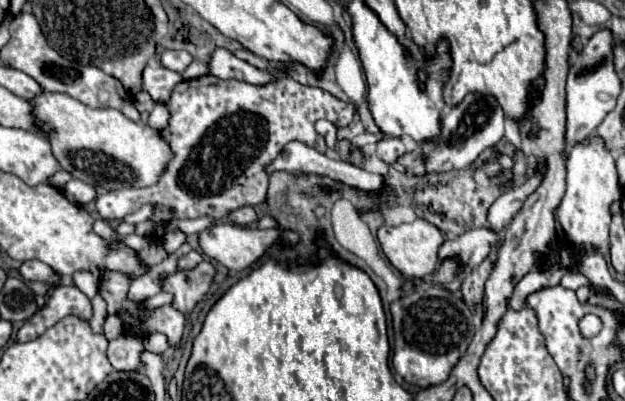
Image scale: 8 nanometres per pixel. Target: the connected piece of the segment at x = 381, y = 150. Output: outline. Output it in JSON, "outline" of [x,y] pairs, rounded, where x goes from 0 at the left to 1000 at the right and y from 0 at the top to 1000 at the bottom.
{"outline":[[[618,339],[614,349],[608,349],[608,354],[602,359],[602,374],[598,374],[598,384],[602,384],[608,399],[621,404],[621,409],[630,409],[630,399],[634,399],[643,379],[650,379],[650,369],[643,364],[640,344],[627,344],[627,339]]]}

